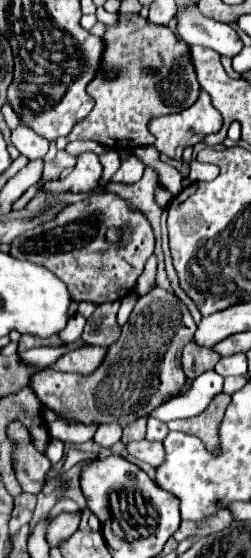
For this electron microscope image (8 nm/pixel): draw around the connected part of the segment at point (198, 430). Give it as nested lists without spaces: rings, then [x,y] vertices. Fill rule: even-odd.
[[[219,394],[215,396],[215,400],[207,406],[207,410],[203,414],[199,414],[197,418],[189,418],[189,420],[173,420],[169,424],[169,430],[179,430],[185,434],[193,434],[197,438],[203,440],[203,444],[207,444],[207,450],[211,450],[215,454],[217,444],[219,444],[219,426],[225,414],[225,408],[229,404],[231,396],[227,394]]]

